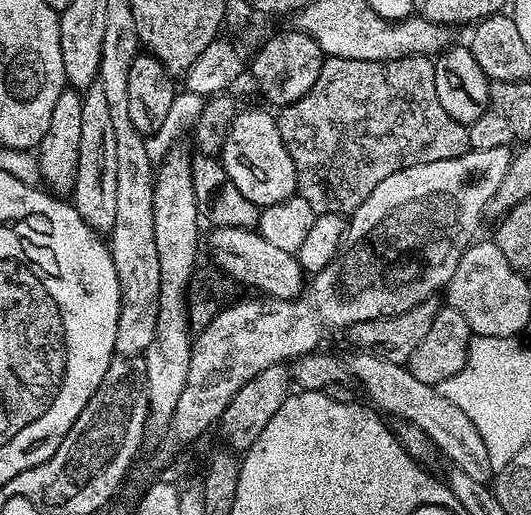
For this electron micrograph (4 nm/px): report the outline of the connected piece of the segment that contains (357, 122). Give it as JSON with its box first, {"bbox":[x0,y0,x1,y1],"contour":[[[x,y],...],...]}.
{"bbox":[276,54,468,215],"contour":[[[423,54],[386,62],[326,57],[309,91],[276,115],[279,136],[283,136],[283,144],[295,164],[297,194],[307,200],[314,215],[352,215],[375,192],[375,184],[387,180],[391,172],[415,164],[451,160],[468,152],[466,123],[447,116],[443,104],[439,104],[439,96],[435,96],[433,63],[432,57]]]}

